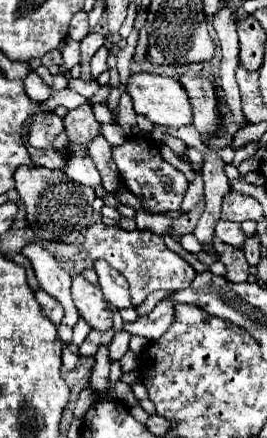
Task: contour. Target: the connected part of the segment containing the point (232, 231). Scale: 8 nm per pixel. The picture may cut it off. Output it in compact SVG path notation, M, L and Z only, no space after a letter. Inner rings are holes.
M220 219L216 223L216 237L220 237L226 245L230 245L234 249L242 249L244 239L246 239L240 223L230 223L230 221L224 221L224 219Z

